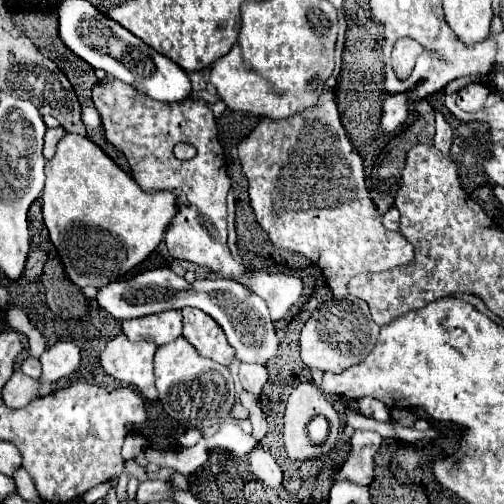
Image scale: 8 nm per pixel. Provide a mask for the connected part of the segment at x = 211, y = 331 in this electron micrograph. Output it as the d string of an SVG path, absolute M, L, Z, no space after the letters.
M184 308L184 338L202 354L222 366L230 366L234 362L234 350L228 344L222 328L202 310Z

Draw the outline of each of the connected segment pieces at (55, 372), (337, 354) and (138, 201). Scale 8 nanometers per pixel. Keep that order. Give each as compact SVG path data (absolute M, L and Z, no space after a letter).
M58 342L48 348L42 356L42 378L52 378L52 382L72 374L80 364L80 350L72 342Z
M346 294L344 298L332 298L322 302L312 316L306 320L300 340L302 340L302 362L308 368L342 372L358 362L362 362L374 348L380 328L370 318L368 304L356 296Z
M66 134L56 154L46 164L46 186L42 194L44 224L56 246L66 274L78 288L102 288L140 264L164 238L164 230L176 214L176 200L170 192L142 192L140 186L120 166L116 166L92 140L78 134Z

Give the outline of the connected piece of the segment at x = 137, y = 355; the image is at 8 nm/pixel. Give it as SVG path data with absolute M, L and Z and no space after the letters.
M118 334L106 344L104 352L100 354L100 364L112 378L138 390L142 398L154 402L158 400L152 374L154 352L156 346L152 342L130 342L124 338L124 334Z

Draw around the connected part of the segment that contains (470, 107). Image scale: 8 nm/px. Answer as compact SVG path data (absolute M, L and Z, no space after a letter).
M474 82L474 84L464 86L464 88L458 92L456 104L458 104L458 108L462 108L464 112L478 112L478 110L484 108L484 102L486 102L488 94L490 94L490 90L488 90L484 84Z

